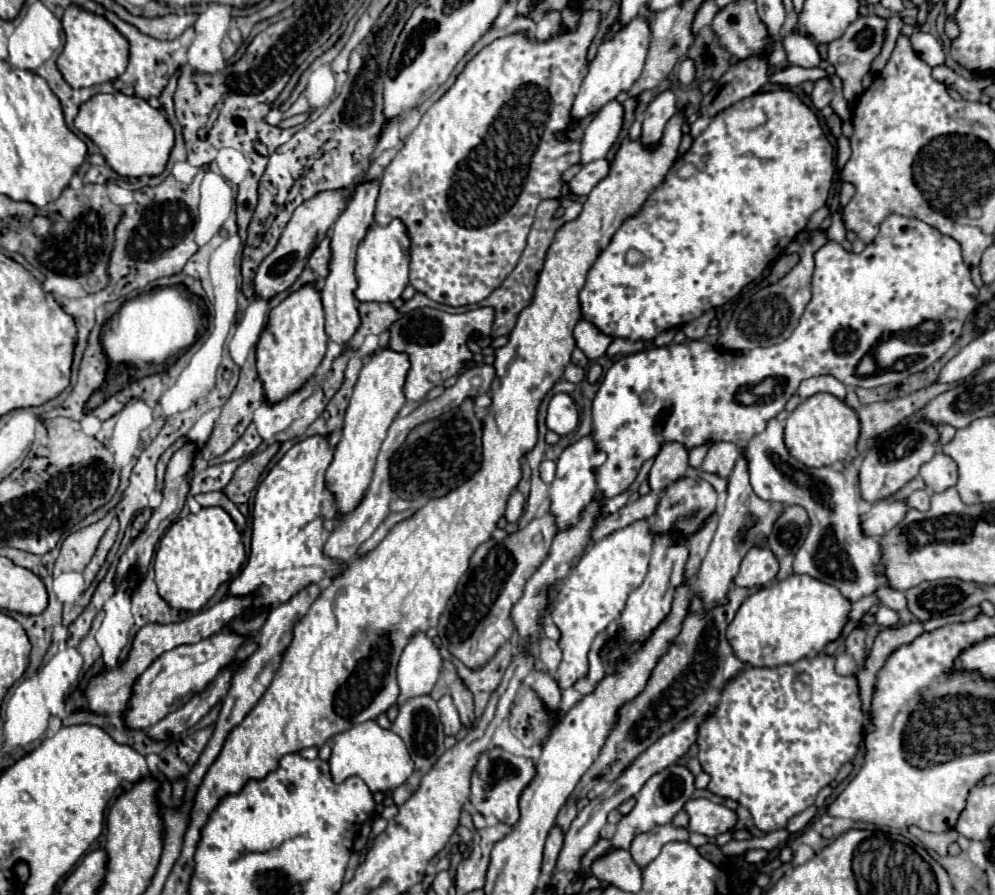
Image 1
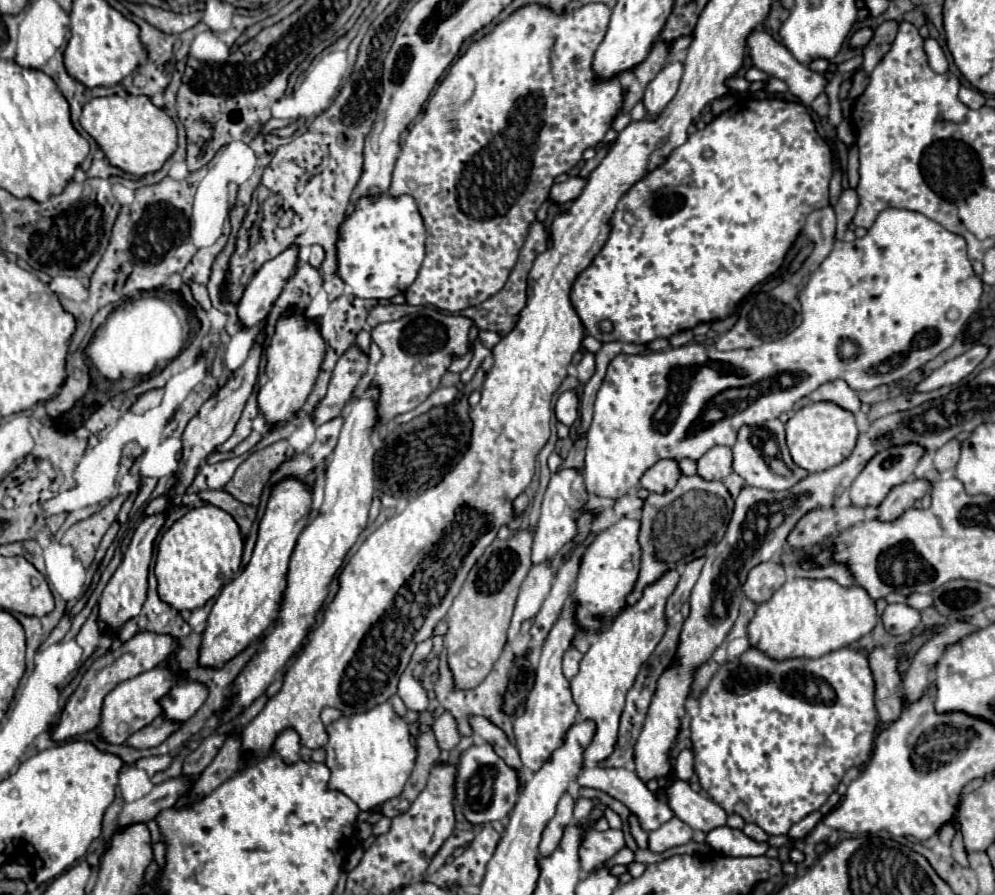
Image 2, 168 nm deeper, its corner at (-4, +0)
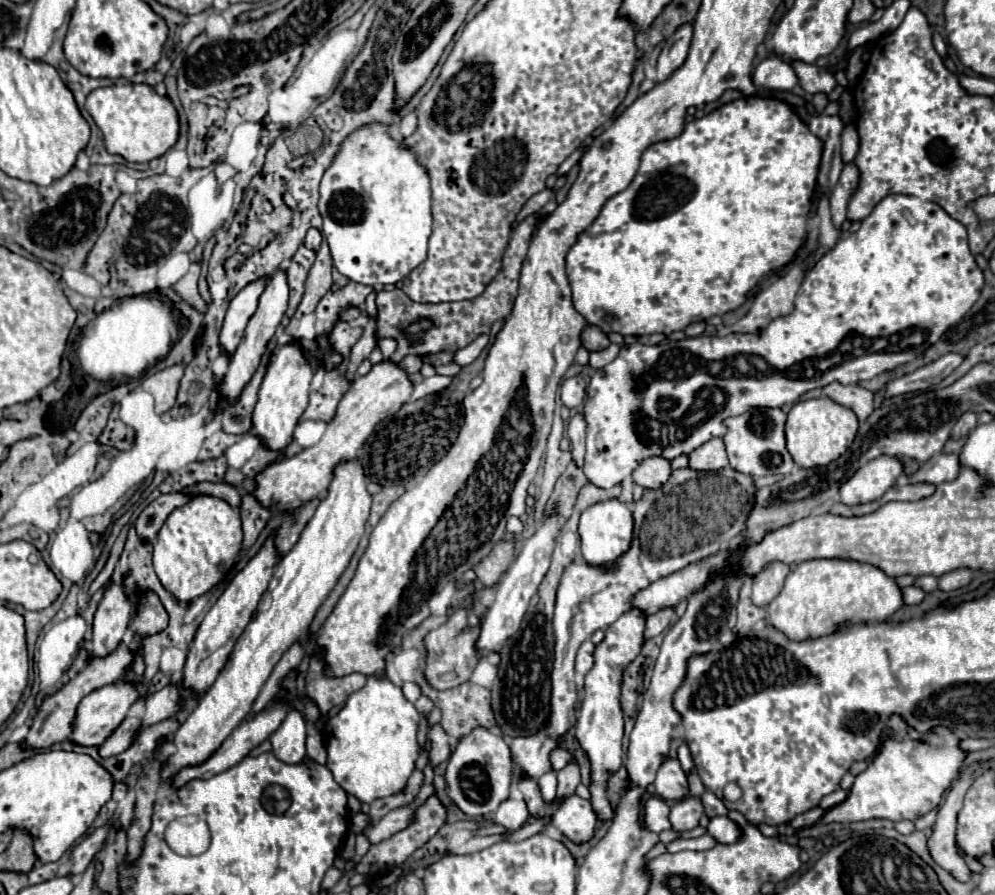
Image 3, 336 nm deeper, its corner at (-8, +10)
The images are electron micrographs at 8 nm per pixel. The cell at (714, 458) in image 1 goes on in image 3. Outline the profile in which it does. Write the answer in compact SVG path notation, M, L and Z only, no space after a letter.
M711 439L689 455L689 467L695 471L719 471L727 465L729 461L721 439Z

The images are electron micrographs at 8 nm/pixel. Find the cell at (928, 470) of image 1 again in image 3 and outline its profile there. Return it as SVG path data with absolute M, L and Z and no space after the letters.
M965 413L965 415L961 415L961 419L953 425L953 431L951 431L951 437L963 437L965 433L969 433L969 431L973 431L977 427L977 415L975 413Z

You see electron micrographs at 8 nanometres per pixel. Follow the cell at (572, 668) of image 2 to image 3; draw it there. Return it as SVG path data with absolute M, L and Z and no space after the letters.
M587 639L581 647L579 647L579 651L577 651L577 659L575 659L575 671L579 673L579 675L587 675L589 671L591 671L591 667L593 667L593 651L595 651L595 645L593 645L593 641L591 639Z

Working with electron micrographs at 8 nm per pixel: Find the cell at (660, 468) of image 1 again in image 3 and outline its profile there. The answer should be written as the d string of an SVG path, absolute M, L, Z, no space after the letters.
M649 457L633 471L633 481L643 489L657 489L669 479L669 475L671 475L671 465L667 459Z

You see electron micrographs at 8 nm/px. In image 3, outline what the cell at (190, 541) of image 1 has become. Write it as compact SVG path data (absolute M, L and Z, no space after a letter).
M197 495L183 507L177 507L161 527L153 543L153 567L161 585L179 601L191 601L215 587L233 567L241 549L243 531L239 511L223 499Z

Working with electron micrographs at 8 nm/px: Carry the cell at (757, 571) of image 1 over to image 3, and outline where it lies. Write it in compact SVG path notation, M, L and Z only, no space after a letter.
M769 563L757 577L753 577L753 603L757 607L767 607L779 595L787 573L789 567L785 563Z

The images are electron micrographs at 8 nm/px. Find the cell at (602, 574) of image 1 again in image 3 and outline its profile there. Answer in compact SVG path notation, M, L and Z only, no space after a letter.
M609 499L595 503L587 511L583 511L579 521L579 535L581 535L581 553L585 561L593 565L611 565L621 553L629 549L631 535L633 535L633 515L625 503L619 499Z

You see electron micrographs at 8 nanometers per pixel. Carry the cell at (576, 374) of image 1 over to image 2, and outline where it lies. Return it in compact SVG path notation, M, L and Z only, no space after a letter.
M585 353L585 357L581 359L581 363L577 365L577 379L581 383L589 381L589 377L595 373L595 355L593 353Z

